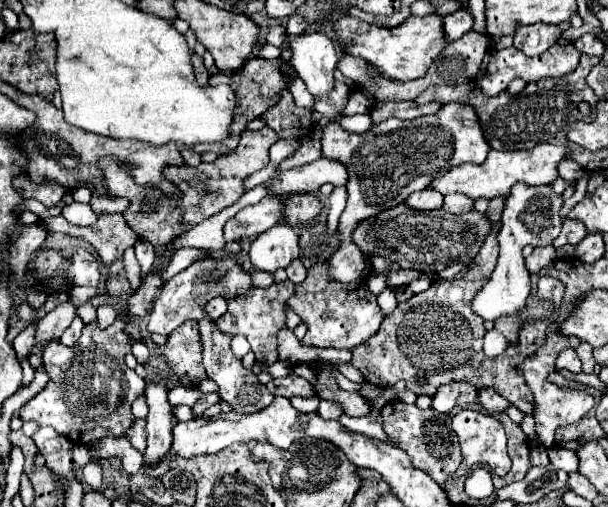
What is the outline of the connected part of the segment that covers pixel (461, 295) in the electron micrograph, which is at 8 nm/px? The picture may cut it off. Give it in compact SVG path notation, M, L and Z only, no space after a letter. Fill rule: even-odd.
M496 197L488 205L488 221L492 225L490 235L486 237L486 243L482 245L480 253L476 255L474 263L468 265L464 271L460 271L452 279L438 279L438 283L432 283L432 287L424 293L414 295L410 301L398 303L392 315L388 315L378 333L370 337L370 341L358 345L352 349L352 365L364 375L364 379L376 387L388 387L396 381L406 381L406 387L412 389L414 395L428 395L432 397L440 385L452 383L452 381L466 381L480 387L492 387L498 391L504 399L508 399L512 405L516 405L522 413L532 413L532 393L524 381L522 375L522 361L528 353L536 351L544 345L546 339L546 327L557 319L557 313L562 303L564 287L558 279L550 276L541 276L538 280L537 296L542 301L550 301L554 305L554 314L548 319L536 321L528 320L520 329L518 343L510 343L506 351L498 357L486 357L482 351L482 339L484 339L484 319L478 317L470 309L472 297L480 287L486 285L490 279L496 261L498 261L498 223L504 209L504 197ZM450 321L460 321L458 325ZM416 375L424 375L428 379L426 387L420 387L416 383Z

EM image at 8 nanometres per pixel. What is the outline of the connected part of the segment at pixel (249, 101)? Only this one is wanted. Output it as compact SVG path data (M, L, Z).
M252 57L242 67L242 73L214 73L214 75L210 75L210 81L208 81L210 85L222 85L222 83L226 83L226 85L230 85L234 89L234 95L238 97L238 109L234 109L234 121L230 125L230 137L226 137L226 141L216 141L214 145L192 145L190 149L196 151L196 153L214 151L218 155L234 151L236 145L238 145L240 133L246 129L246 123L252 121L254 117L260 117L268 107L272 107L280 99L280 89L288 87L286 79L280 75L280 65L282 65L280 59L268 61L268 59L256 59L256 57Z

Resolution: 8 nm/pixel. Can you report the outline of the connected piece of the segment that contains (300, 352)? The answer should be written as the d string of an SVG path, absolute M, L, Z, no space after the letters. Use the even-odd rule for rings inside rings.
M282 327L278 331L278 351L280 351L280 361L284 361L286 365L310 363L316 357L320 357L320 349L300 345L296 335L288 327Z

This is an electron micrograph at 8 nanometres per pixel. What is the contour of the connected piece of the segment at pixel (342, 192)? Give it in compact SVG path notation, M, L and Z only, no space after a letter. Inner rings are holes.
M334 187L332 195L330 195L330 209L328 209L328 225L330 225L330 229L336 229L344 207L346 207L346 189L344 187Z

